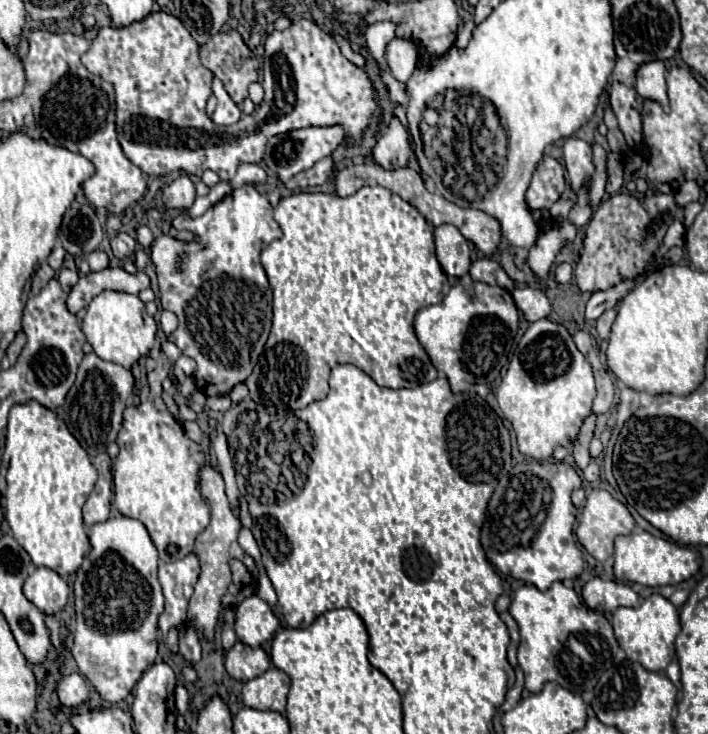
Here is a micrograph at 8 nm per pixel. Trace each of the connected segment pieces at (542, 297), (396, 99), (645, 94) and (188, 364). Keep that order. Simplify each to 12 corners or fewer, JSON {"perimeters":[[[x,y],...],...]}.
{"perimeters":[[[516,288],[512,296],[528,322],[550,314],[538,288]],[[380,70],[383,83],[388,86],[395,104],[409,101],[403,83],[389,71]],[[662,60],[642,64],[636,92],[668,106]],[[188,356],[174,362],[174,376],[178,382],[194,374],[196,362]]]}

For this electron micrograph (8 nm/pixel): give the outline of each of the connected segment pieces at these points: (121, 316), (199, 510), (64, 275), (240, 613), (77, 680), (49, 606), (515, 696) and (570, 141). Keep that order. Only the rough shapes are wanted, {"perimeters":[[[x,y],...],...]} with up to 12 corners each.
{"perimeters":[[[104,290],[82,332],[124,368],[149,354],[156,320],[144,302]],[[172,364],[124,410],[114,505],[148,528],[162,562],[210,522],[200,444],[162,402]],[[62,268],[58,274],[62,290],[68,292],[78,282],[78,272]],[[262,598],[238,604],[234,632],[258,648],[270,642],[278,618]],[[80,674],[58,682],[62,706],[76,708],[88,700],[88,686]],[[34,568],[24,596],[44,614],[68,602],[66,580]],[[515,668],[515,684],[506,693],[499,711],[512,709],[520,700],[525,676]],[[576,136],[562,152],[572,188],[578,190],[594,172],[592,148]]]}

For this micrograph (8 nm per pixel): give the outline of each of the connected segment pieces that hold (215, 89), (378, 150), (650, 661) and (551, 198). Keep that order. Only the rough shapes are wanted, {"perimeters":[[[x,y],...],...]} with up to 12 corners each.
{"perimeters":[[[218,78],[212,94],[218,98],[212,120],[222,126],[238,122],[242,112]],[[392,116],[372,148],[372,158],[386,170],[408,164],[406,128]],[[660,594],[618,608],[628,660],[662,672],[674,658],[678,610]],[[544,156],[536,166],[526,202],[550,210],[564,192],[564,170]]]}

